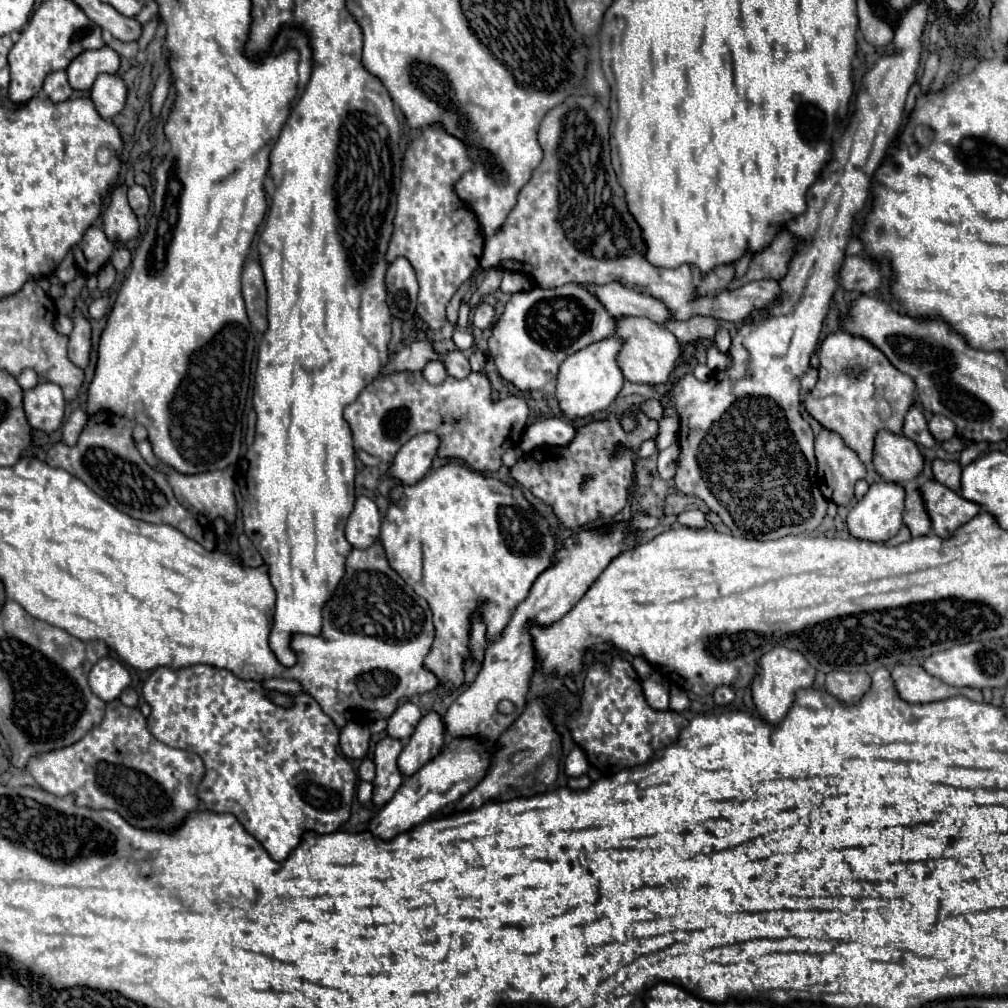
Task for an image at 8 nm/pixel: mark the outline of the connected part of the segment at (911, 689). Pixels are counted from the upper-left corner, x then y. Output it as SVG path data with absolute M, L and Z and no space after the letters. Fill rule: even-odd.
M896 665L892 679L900 697L908 703L932 703L964 695L972 701L982 701L982 691L974 687L952 687L920 669L920 665Z

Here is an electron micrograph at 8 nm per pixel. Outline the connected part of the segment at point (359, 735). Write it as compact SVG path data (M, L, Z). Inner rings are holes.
M348 721L346 727L340 729L340 749L346 757L350 757L350 760L367 755L368 741L370 741L370 729L366 725Z

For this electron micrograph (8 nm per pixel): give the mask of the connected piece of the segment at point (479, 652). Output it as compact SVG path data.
M474 621L472 623L472 631L470 631L470 653L474 661L482 661L484 657L484 649L488 647L488 639L486 639L486 625L482 621Z

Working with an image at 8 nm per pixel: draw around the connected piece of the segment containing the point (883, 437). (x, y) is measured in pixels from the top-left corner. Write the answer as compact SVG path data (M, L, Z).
M880 429L874 437L872 467L886 481L906 483L922 471L924 459L912 439Z

